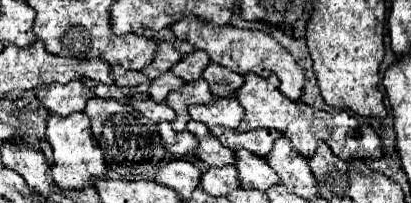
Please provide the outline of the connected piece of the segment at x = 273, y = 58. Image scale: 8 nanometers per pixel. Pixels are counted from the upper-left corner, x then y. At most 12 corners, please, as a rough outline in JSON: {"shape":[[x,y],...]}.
{"shape":[[201,27],[197,45],[239,75],[275,73],[299,101],[303,69],[269,33]]}

